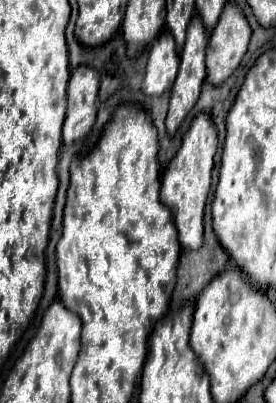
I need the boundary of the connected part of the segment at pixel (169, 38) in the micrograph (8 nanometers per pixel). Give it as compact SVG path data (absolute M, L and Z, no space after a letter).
M163 29L163 33L151 45L141 91L145 95L161 95L163 91L171 89L173 79L177 77L177 69L179 53L175 49L175 39L169 29Z

